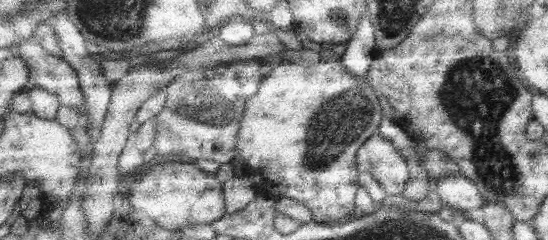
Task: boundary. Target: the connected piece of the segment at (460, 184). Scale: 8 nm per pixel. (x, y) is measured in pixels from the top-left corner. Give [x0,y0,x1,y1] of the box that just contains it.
[438,174,487,210]

